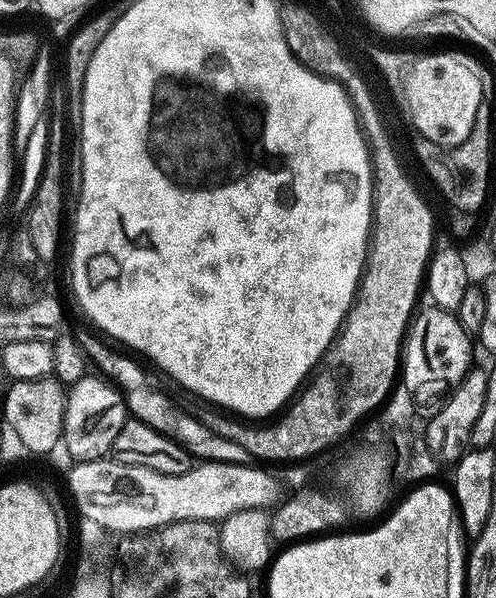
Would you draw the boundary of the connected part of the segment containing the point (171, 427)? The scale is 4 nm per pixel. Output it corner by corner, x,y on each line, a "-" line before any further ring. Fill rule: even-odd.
144,385
126,393
125,403
129,414
144,424
150,425
158,433
162,433
170,440
174,440
184,451
195,460
201,462
234,463
250,465
251,455
232,441
226,441
220,434
214,433
205,423
195,415
190,415
180,409
168,396
160,391

